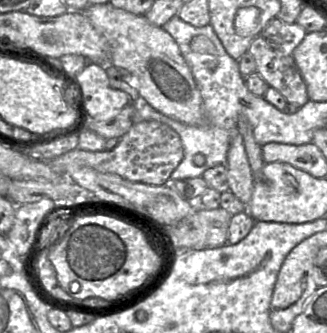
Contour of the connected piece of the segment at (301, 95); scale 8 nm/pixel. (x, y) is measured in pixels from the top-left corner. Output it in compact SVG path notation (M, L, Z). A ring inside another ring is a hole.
M273 18L268 25L252 40L248 52L254 57L256 72L269 87L278 90L288 103L303 106L309 101L306 84L294 61L294 49L301 43L307 31L295 23L285 23Z

